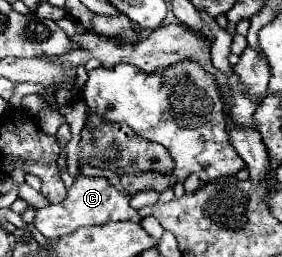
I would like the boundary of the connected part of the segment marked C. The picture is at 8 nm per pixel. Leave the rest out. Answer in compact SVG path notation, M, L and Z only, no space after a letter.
M77 175L75 183L67 189L67 197L61 203L49 203L47 207L37 209L33 225L49 239L57 241L59 237L71 235L75 229L85 227L85 225L103 225L109 221L141 221L141 215L137 209L129 205L129 193L123 189L117 189L111 185L107 177L87 177L87 175Z

